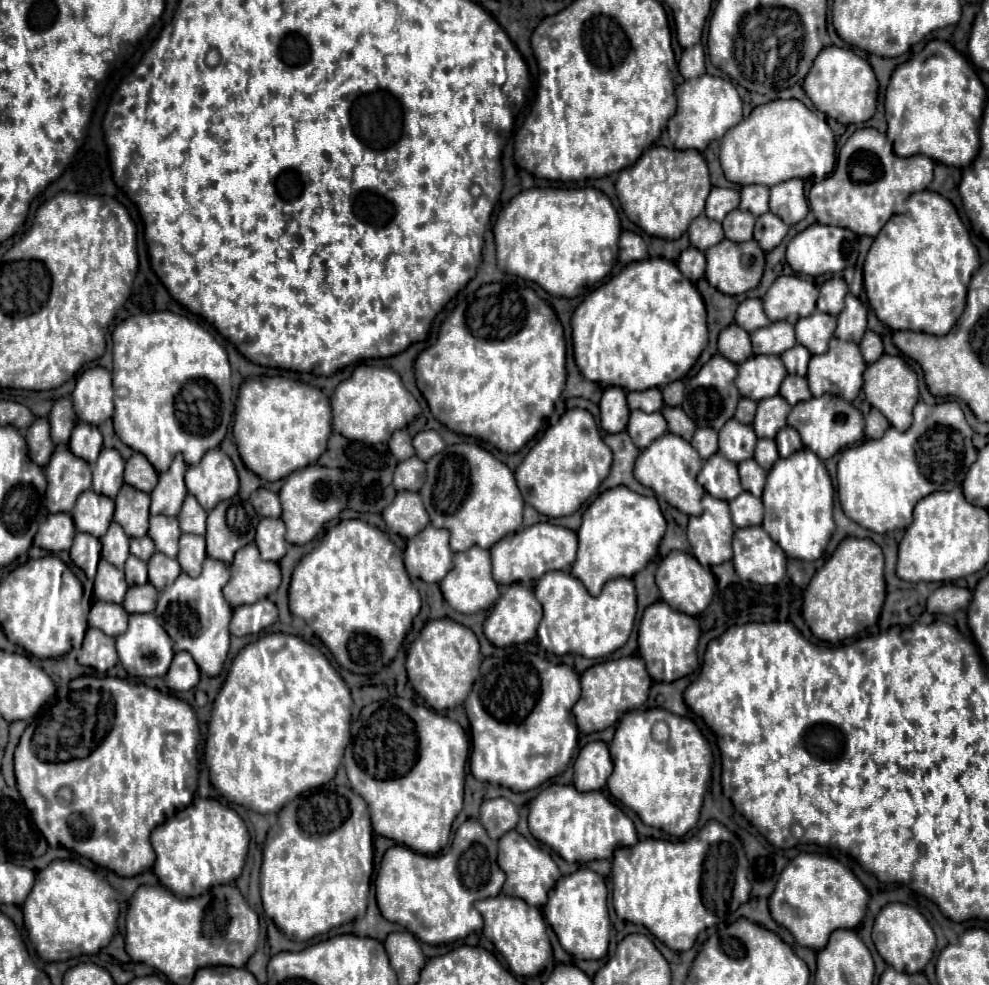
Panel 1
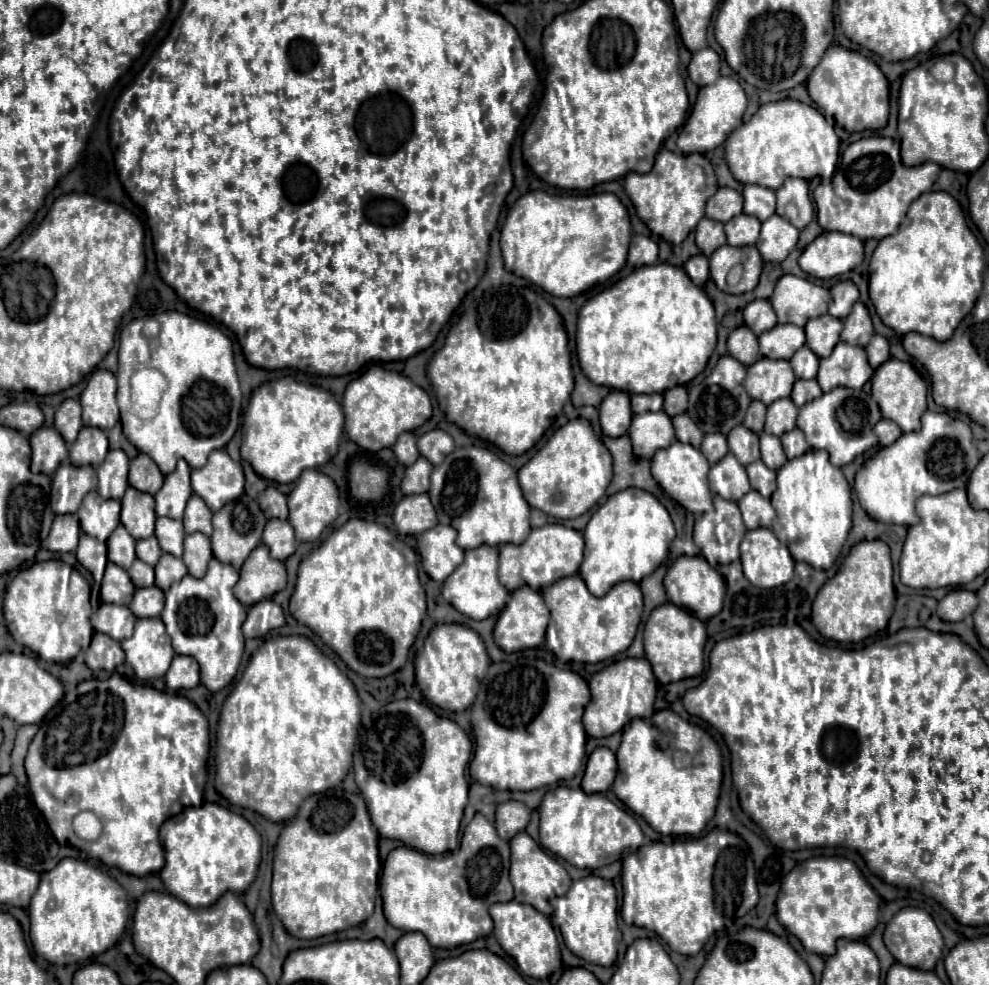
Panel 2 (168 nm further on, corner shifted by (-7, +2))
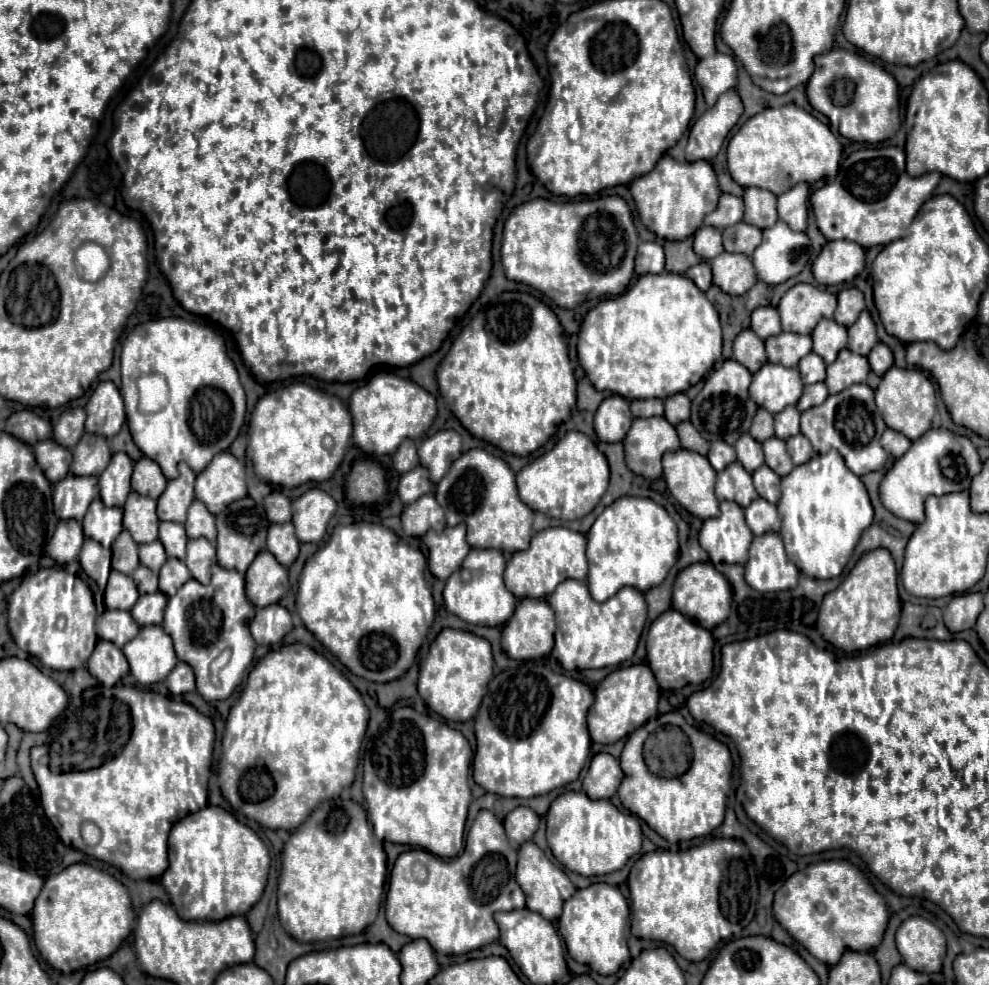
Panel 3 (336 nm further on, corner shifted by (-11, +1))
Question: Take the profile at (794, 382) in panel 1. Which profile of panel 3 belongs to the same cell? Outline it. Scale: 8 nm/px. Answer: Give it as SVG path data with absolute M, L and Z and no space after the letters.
M817 382L817 384L809 384L803 388L803 396L799 398L797 402L797 408L799 412L805 412L807 408L811 406L817 406L821 402L825 402L827 398L827 386L823 382Z

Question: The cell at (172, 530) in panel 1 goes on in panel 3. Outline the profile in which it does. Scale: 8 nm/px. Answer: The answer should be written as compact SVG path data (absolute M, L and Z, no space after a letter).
M159 522L159 540L167 550L167 556L171 558L185 558L185 546L187 546L187 534L183 524L179 522Z

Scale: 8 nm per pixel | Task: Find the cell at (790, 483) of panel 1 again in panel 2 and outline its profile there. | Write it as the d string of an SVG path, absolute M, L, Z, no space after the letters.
M809 449L805 455L787 461L777 471L777 491L771 497L771 505L777 511L771 529L779 541L789 545L793 559L821 571L833 567L853 525L853 499L843 471L831 465L829 453Z

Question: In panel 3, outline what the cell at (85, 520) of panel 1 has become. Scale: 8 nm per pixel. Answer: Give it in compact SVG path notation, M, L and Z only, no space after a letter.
M95 498L83 518L83 532L87 538L101 542L101 546L111 548L117 534L123 530L121 508L107 508L101 498Z

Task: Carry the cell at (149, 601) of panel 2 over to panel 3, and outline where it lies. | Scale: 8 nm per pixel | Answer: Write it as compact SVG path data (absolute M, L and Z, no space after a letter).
M157 592L157 594L143 594L137 600L137 606L133 606L131 614L137 620L139 626L149 626L149 624L161 624L163 622L163 610L167 604L167 596Z

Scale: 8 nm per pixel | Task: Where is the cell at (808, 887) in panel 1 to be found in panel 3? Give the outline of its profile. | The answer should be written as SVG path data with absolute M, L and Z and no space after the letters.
M827 860L795 872L785 886L777 890L773 914L799 944L829 966L839 962L845 948L857 952L877 948L889 920L883 896L869 884L863 872L847 860Z

